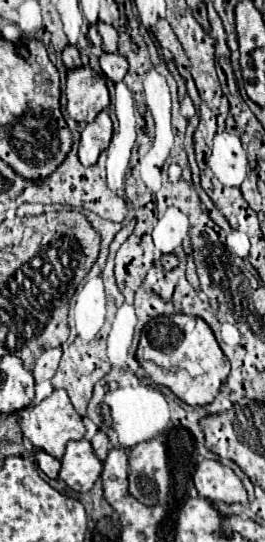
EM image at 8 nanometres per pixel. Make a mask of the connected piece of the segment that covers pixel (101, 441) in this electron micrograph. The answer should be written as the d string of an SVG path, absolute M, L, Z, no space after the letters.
M98 431L98 433L92 437L90 443L92 443L92 451L96 453L96 457L98 457L100 461L104 461L106 455L108 455L108 451L110 451L110 447L112 447L108 435L106 435L104 431Z

